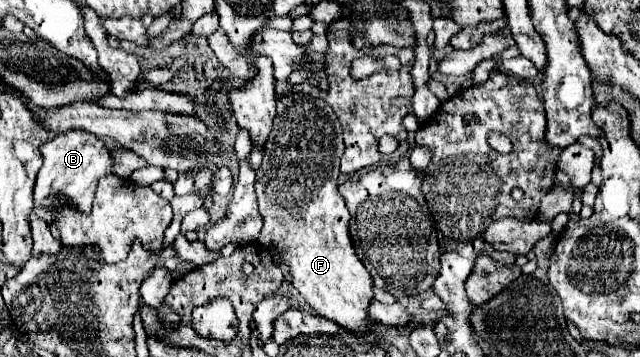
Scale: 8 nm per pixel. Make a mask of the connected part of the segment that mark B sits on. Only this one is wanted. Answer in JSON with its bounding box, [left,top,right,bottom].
[34,129,112,223]

